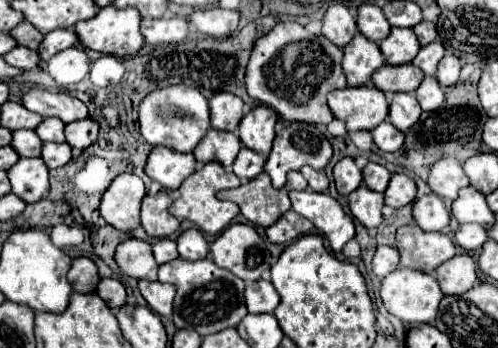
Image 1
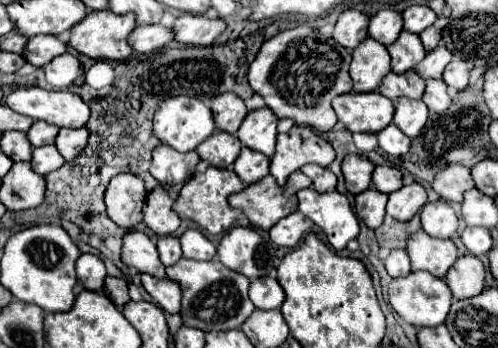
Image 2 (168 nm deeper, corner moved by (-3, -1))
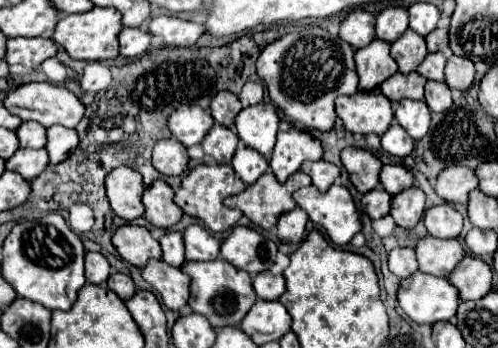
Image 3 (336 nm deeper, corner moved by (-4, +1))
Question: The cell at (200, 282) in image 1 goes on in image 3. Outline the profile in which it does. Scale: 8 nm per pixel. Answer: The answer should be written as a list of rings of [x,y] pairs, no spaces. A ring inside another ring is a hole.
[[[214,259],[210,263],[194,263],[186,261],[182,265],[182,271],[190,275],[190,301],[188,305],[192,311],[202,313],[214,327],[226,327],[226,325],[236,325],[242,321],[242,317],[250,311],[250,307],[256,303],[256,293],[252,289],[252,277],[236,269],[224,259]]]

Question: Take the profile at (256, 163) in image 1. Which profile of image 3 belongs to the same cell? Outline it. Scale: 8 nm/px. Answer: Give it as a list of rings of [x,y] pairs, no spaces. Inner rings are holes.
[[[240,145],[232,159],[232,167],[238,173],[238,177],[244,181],[244,185],[252,185],[262,173],[268,171],[268,161],[258,151]]]

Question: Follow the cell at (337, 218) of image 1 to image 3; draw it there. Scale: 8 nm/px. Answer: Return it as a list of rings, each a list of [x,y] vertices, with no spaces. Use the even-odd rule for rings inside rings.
[[[314,185],[310,187],[302,187],[294,193],[294,201],[308,213],[308,217],[322,225],[330,239],[336,243],[336,245],[346,245],[350,243],[350,239],[360,231],[360,217],[358,217],[358,211],[356,211],[356,205],[354,205],[354,199],[350,195],[350,191],[342,185],[332,185],[326,193],[320,193]]]

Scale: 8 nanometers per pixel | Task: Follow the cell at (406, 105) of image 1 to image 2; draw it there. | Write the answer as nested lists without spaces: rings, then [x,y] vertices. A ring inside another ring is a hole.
[[[401,97],[395,105],[395,117],[393,123],[407,135],[407,137],[415,137],[423,125],[427,123],[427,105],[423,101],[415,101],[415,99],[407,99]]]

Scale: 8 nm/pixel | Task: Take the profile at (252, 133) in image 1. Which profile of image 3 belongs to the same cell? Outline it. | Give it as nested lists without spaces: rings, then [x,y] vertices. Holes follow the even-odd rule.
[[[258,103],[242,109],[236,117],[236,133],[246,147],[270,159],[278,131],[278,115],[272,103]]]

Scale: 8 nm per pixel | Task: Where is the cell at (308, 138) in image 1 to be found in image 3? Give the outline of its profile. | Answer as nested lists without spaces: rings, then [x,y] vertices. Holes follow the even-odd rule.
[[[296,127],[288,131],[278,131],[278,141],[270,157],[270,169],[276,175],[276,179],[284,183],[292,173],[300,169],[300,165],[306,159],[320,161],[322,153],[324,151],[320,141],[308,135],[306,131],[300,131]]]

